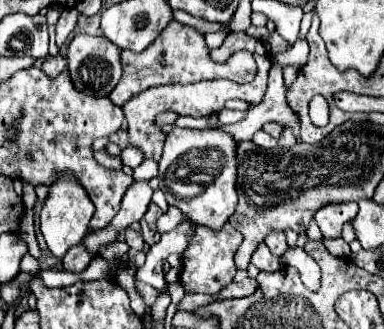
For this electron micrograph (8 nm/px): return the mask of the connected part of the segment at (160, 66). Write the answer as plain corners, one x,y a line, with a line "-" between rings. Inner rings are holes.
171,21
167,25
167,29
161,33
161,37
157,37
157,41
153,41
145,51
133,53
133,51
125,49
121,53
121,63
123,63
123,77
121,77
119,85
109,95
109,99
115,105
125,105
137,93
141,93
149,87
157,87
157,85
195,83
195,81
203,81
203,79
231,79
237,83
249,83
257,73
253,55
249,51
239,51
225,63
211,61
209,49
203,41
203,35
191,27
181,25
179,21

